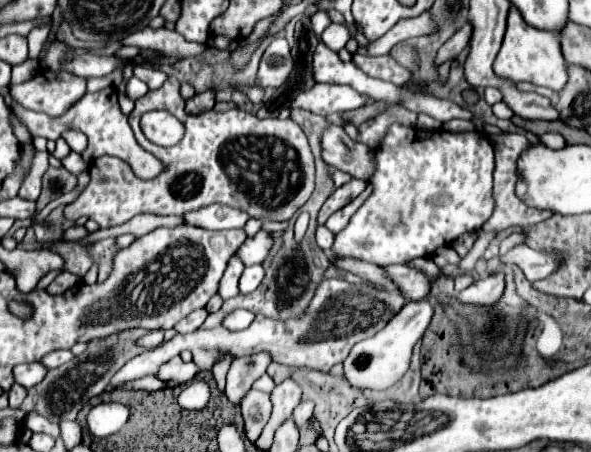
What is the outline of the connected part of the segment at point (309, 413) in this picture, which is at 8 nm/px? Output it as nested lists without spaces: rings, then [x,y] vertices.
[[[305,400],[301,402],[293,411],[293,420],[297,427],[301,427],[306,424],[313,416],[313,411],[315,410],[315,404],[311,400]]]

